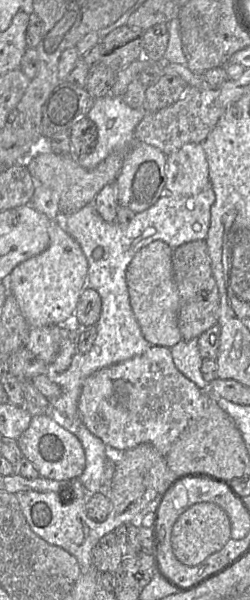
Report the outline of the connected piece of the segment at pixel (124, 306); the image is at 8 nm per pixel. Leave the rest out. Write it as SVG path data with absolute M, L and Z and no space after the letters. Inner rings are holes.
M211 185L196 195L172 195L164 193L157 202L145 211L136 213L128 225L119 225L117 222L106 222L95 209L93 202L86 205L79 211L69 216L63 216L63 228L80 245L87 261L88 274L87 286L96 290L101 297L101 314L96 323L97 337L90 351L86 353L77 352L69 368L62 372L48 371L48 378L53 381L60 381L68 384L70 399L75 398L79 402L84 380L98 370L121 363L144 353L152 344L148 342L141 330L141 327L134 315L130 305L129 292L126 283L126 269L134 255L143 247L154 240L163 240L172 249L194 240L205 240L210 226L211 207L215 201L215 193ZM100 246L104 254L99 260L93 258L93 250Z

